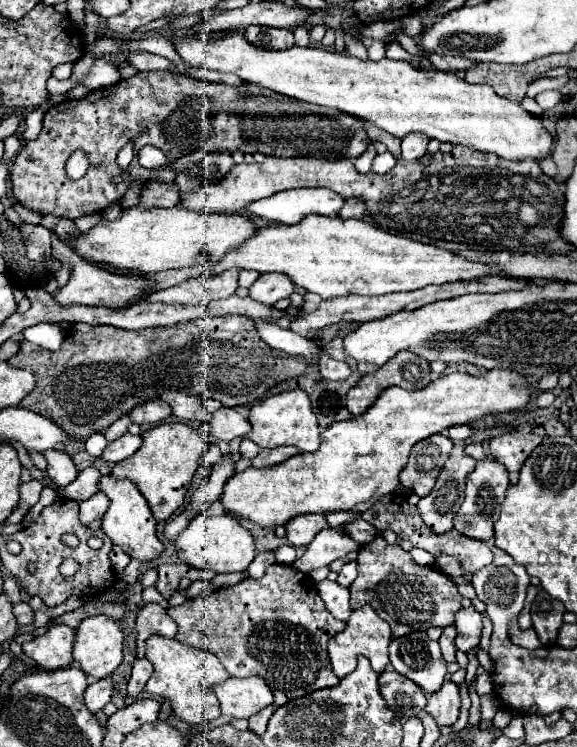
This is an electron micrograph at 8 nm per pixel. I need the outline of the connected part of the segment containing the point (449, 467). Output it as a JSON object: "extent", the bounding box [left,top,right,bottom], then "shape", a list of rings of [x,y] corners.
{"extent":[416,444,474,534],"shape":[[[456,444],[444,468],[440,470],[432,492],[420,498],[420,502],[416,504],[420,518],[432,532],[444,534],[454,528],[452,522],[464,496],[464,478],[472,468],[474,458],[464,452],[464,446]]]}

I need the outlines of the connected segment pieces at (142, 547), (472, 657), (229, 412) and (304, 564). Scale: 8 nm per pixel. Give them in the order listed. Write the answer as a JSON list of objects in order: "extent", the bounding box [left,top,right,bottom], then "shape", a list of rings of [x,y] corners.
[{"extent":[98,474,164,562],"shape":[[[104,474],[100,478],[98,488],[110,500],[110,506],[108,506],[106,514],[102,516],[102,530],[106,532],[106,536],[114,544],[118,544],[128,556],[132,556],[136,560],[144,562],[144,560],[156,558],[164,550],[164,546],[156,538],[156,518],[152,516],[150,506],[144,500],[144,496],[140,494],[140,490],[136,488],[136,484],[132,484],[130,480],[114,480],[114,476]]]},{"extent":[465,647,479,686],"shape":[[[476,647],[474,649],[472,649],[471,651],[469,651],[467,653],[467,656],[469,658],[469,664],[466,668],[466,675],[465,675],[465,681],[467,683],[467,685],[469,686],[470,683],[472,682],[472,680],[475,678],[476,676],[476,671],[479,667],[479,662],[476,658],[476,652],[479,648]]]},{"extent":[210,408,252,442],"shape":[[[220,408],[210,418],[210,434],[218,440],[230,442],[232,438],[242,438],[252,430],[248,418],[236,408]]]},{"extent":[292,528,360,572],"shape":[[[326,528],[316,534],[316,538],[306,546],[306,552],[302,558],[298,558],[292,566],[300,572],[310,572],[314,568],[330,566],[330,562],[346,556],[352,550],[358,550],[360,546],[350,540],[344,532],[336,528]]]}]

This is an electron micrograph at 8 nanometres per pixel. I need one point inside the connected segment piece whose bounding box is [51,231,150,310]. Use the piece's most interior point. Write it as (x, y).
(88, 284)

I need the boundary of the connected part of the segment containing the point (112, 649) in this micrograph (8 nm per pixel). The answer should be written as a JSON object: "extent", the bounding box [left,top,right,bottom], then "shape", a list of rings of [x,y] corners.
{"extent":[74,616,124,680],"shape":[[[108,616],[84,618],[76,630],[74,660],[94,680],[110,676],[122,662],[124,632]]]}

